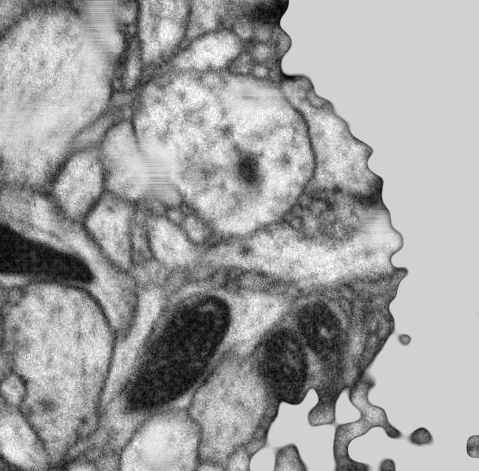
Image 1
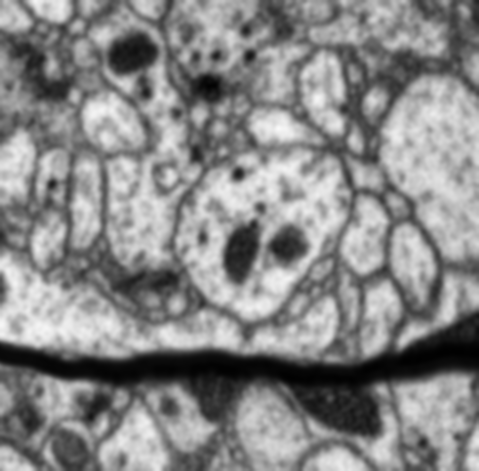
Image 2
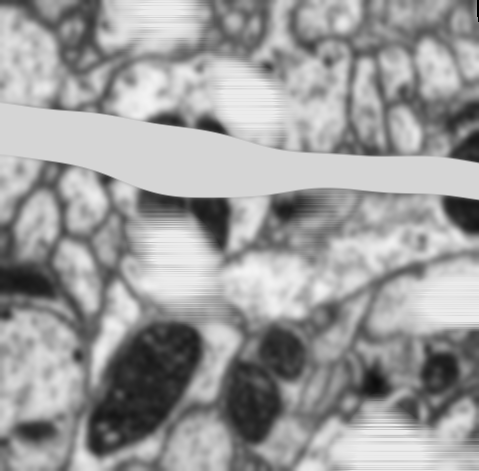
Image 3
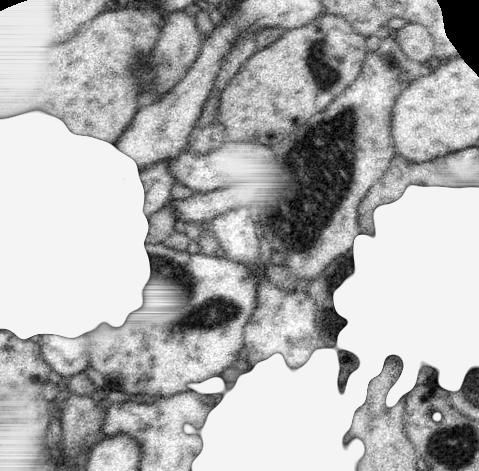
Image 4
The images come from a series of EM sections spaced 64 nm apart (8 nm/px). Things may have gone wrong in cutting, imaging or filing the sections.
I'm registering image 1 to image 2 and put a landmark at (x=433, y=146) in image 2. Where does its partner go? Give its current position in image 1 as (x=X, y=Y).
(x=53, y=86)

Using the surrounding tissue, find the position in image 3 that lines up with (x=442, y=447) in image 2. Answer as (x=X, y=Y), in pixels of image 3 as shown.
(x=31, y=464)

